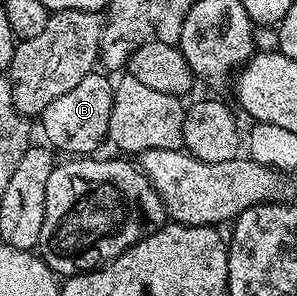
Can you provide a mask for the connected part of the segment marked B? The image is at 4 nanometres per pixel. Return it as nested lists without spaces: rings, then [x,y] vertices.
[[[92,71],[77,83],[77,87],[65,91],[65,95],[60,95],[45,107],[41,115],[43,121],[43,133],[46,144],[52,150],[63,155],[91,155],[95,148],[102,141],[108,140],[109,131],[109,111],[113,111],[113,95],[115,86],[112,78],[107,78],[108,74],[103,71]]]

